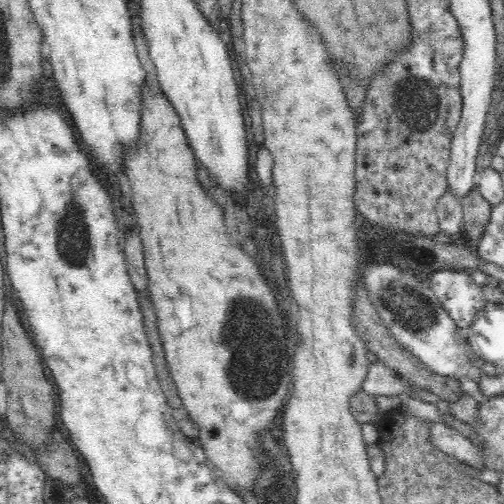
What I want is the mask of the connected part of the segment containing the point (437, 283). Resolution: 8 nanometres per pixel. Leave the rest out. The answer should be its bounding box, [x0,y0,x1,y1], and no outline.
[430,270,487,331]

